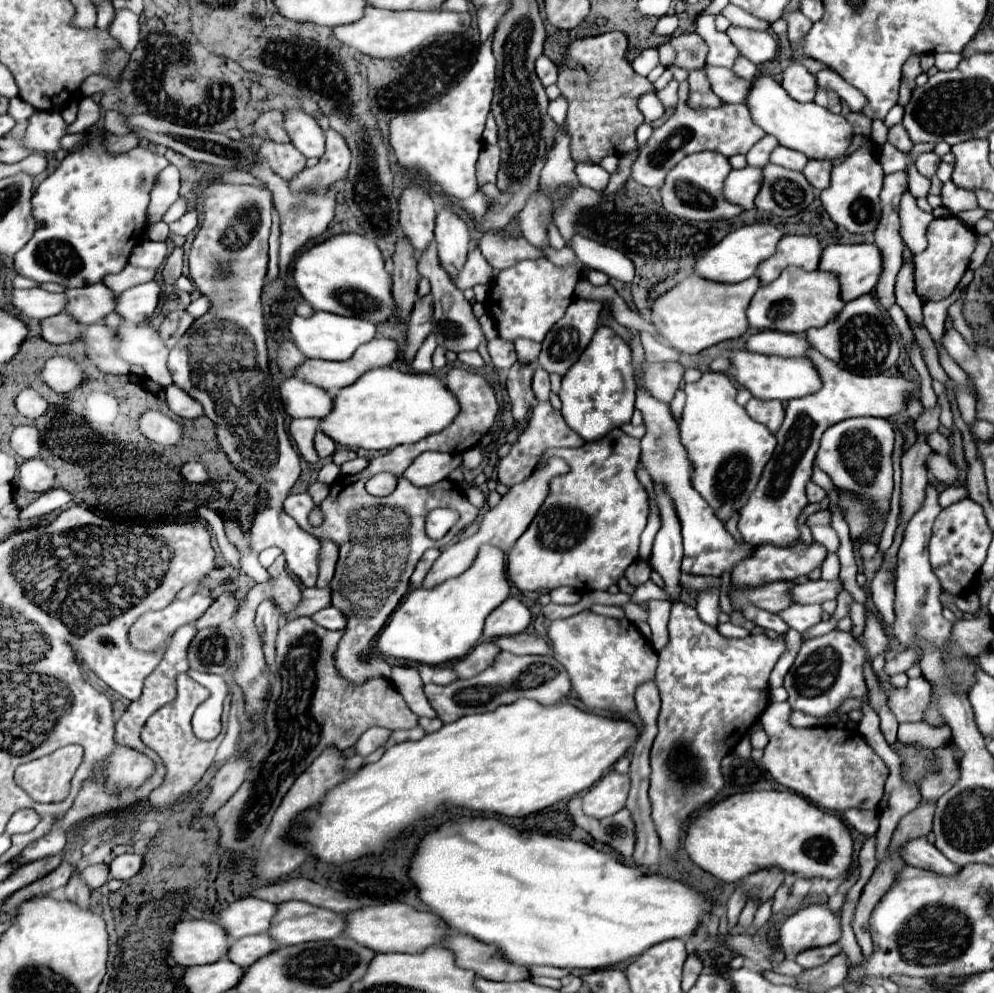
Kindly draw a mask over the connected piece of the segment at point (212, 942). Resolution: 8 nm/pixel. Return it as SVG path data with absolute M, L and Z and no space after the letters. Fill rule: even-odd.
M179 921L169 953L183 967L207 965L227 957L231 943L227 931L215 921Z

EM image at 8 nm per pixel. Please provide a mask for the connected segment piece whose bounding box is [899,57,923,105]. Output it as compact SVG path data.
M919 57L909 59L903 65L903 81L901 81L901 91L899 91L899 105L907 105L911 99L911 91L915 87L915 77L921 75L921 67L919 67Z

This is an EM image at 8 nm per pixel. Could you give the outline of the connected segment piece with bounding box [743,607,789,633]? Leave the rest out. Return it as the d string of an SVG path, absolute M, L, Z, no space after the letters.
M745 607L743 609L743 617L753 621L755 625L761 625L765 629L771 629L775 633L787 633L787 623L783 623L783 619L779 619L779 615L775 613L769 613L769 611L763 611L759 607Z

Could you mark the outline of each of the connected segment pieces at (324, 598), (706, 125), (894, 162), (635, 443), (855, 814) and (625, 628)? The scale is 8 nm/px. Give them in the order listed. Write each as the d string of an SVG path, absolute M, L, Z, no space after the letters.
M303 589L303 599L299 603L299 607L289 615L289 617L299 617L299 615L313 615L319 609L325 609L331 605L331 591L325 589Z
M687 81L679 85L679 105L677 111L653 131L651 139L641 149L639 159L633 165L633 179L647 187L661 187L667 171L675 167L685 155L697 153L697 151L717 151L725 157L747 153L761 137L765 137L765 131L761 127L755 127L747 107L741 105L723 105L719 109L707 109L707 111L695 111L687 105Z
M885 143L885 145L879 147L877 153L879 153L879 159L883 163L885 175L889 175L889 173L895 173L895 171L905 171L909 165L915 163L917 155L933 151L933 149L935 149L935 143L923 143L923 145L913 145L911 153L901 153L891 143Z
M621 429L609 431L605 439L585 443L579 449L551 449L543 453L541 463L551 455L559 455L569 463L571 471L551 481L549 497L539 509L539 515L535 515L527 531L517 539L515 547L509 551L509 563L507 563L509 579L521 591L555 589L563 585L575 587L581 593L605 591L611 585L615 585L619 577L623 577L625 569L637 559L639 535L643 533L649 515L647 493L635 475L639 453L641 453L639 439L629 437Z
M845 809L843 817L851 827L855 827L859 833L871 837L879 829L879 815L877 811L865 811L865 809Z
M581 611L569 619L551 623L547 637L553 645L553 659L565 667L571 689L587 709L609 711L621 717L637 709L633 699L635 689L651 681L651 667L657 667L657 653L632 622Z

